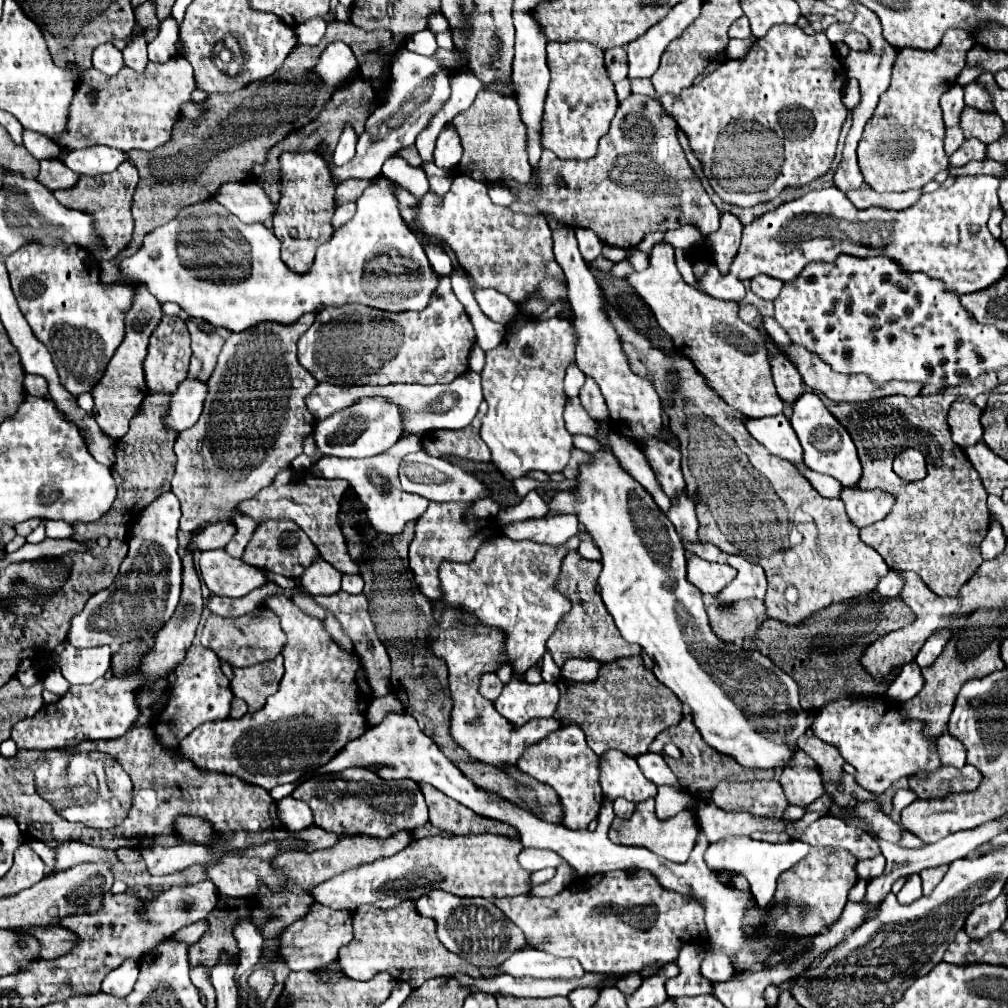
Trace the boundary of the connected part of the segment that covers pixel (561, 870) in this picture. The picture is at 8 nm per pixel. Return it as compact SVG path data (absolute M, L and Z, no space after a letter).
M562 861L552 879L534 887L534 897L552 897L552 895L560 893L562 889L566 889L566 885L570 883L570 871L572 871L572 867L566 861Z

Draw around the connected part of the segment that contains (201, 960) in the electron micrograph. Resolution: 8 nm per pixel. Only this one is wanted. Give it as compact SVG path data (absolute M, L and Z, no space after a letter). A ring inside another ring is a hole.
M220 897L220 905L222 907L212 909L212 913L208 915L208 933L204 933L204 937L188 951L190 967L204 965L206 973L210 973L210 969L216 965L224 951L228 955L236 955L236 939L232 937L232 925L236 923L236 917L250 911L250 905L244 905L242 901L232 901L228 897Z

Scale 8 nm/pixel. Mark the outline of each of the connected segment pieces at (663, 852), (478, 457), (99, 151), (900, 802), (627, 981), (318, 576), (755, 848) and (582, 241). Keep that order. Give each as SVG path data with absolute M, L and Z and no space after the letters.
M648 799L648 801L636 805L632 817L628 817L628 819L616 817L612 821L612 831L614 831L614 841L620 845L646 847L652 853L656 853L668 861L684 863L688 859L688 855L692 853L692 847L694 847L694 841L698 835L698 823L696 823L696 819L690 817L688 811L682 811L668 821L660 821L654 813L654 799Z
M484 400L477 417L468 427L468 431L436 431L432 433L432 439L424 439L424 451L432 457L460 457L470 461L490 461L488 447L480 439L480 427L482 418L488 411L488 405Z
M94 145L80 151L64 151L62 161L78 175L100 175L114 171L120 163L128 161L128 153L104 145Z
M898 789L892 799L893 808L890 817L892 817L896 823L900 823L898 819L900 819L901 811L908 803L912 803L914 799L916 799L916 795L914 795L912 789Z
M628 973L628 975L624 975L624 977L618 979L616 987L618 987L624 995L632 995L632 993L640 987L640 983L642 983L642 975L640 975L640 973Z
M314 557L312 565L302 577L302 587L312 595L332 595L340 591L342 573L326 563L322 557Z
M724 837L716 843L710 843L708 851L704 853L704 861L712 871L718 869L732 869L736 873L742 873L748 883L750 889L754 891L754 899L760 907L768 907L774 899L774 889L776 889L776 879L780 877L780 873L784 873L786 869L790 869L796 861L800 861L802 857L806 857L810 853L810 845L804 845L800 841L788 841L782 845L772 845L766 841L756 841L752 837Z
M584 227L576 229L576 239L578 239L580 253L582 253L582 257L584 257L586 263L594 261L602 253L604 243L598 239L598 235L592 229L584 229Z

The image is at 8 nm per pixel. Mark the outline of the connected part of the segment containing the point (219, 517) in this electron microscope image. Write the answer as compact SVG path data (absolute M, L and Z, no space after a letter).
M314 313L304 315L296 325L258 325L248 333L232 333L224 343L218 365L208 379L208 397L204 411L194 427L182 431L176 439L176 475L172 479L172 493L182 503L180 529L190 533L210 523L234 523L238 505L258 495L260 489L274 483L276 475L286 469L296 455L302 453L304 439L314 431L316 419L306 407L306 397L318 381L298 363L296 341L312 325Z

